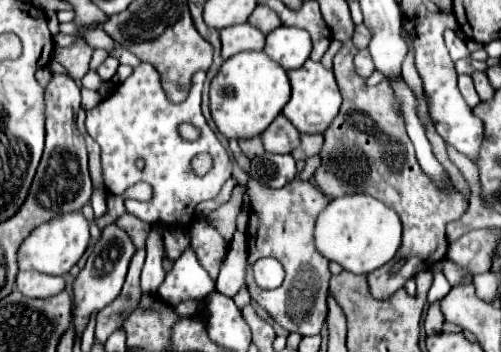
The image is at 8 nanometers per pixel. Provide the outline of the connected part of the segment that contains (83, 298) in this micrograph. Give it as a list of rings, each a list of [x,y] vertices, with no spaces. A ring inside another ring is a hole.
[[[108,224],[102,230],[100,240],[92,242],[92,244],[94,244],[92,254],[88,256],[88,262],[86,262],[84,270],[80,270],[80,274],[74,280],[74,302],[76,302],[76,308],[74,308],[72,324],[76,328],[76,334],[84,332],[92,310],[102,310],[106,304],[110,304],[120,294],[124,278],[126,278],[126,272],[128,272],[128,266],[130,266],[130,260],[132,260],[132,256],[136,252],[136,246],[134,246],[132,238],[118,224]]]

